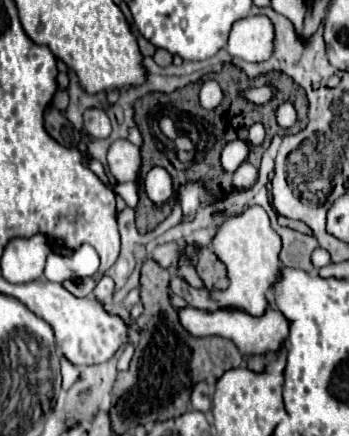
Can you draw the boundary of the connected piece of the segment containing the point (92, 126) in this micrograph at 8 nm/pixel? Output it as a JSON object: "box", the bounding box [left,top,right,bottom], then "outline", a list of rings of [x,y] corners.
{"box":[84,108,110,138],"outline":[[[90,108],[84,112],[84,128],[94,138],[108,138],[110,136],[110,120],[104,110]]]}

